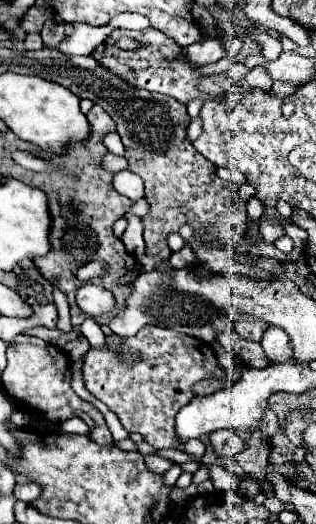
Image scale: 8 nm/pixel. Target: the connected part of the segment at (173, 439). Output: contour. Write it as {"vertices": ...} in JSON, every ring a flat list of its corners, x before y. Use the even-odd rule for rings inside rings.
{"vertices":[[144,327,132,337,106,335,102,349,92,347,84,355,86,389,120,419,128,433,140,433,156,449,184,451,196,463,204,455,204,445,199,439,181,442,174,431,174,417,194,397,190,387,208,375,226,377,210,347,190,335,164,327]]}

